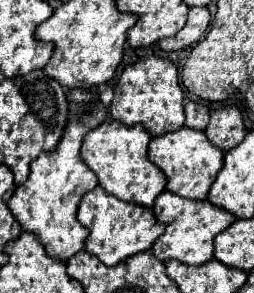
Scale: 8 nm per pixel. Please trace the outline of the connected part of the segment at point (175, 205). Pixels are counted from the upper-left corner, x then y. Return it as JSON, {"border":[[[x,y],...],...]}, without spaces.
{"border":[[[164,191],[156,197],[152,211],[156,213],[156,219],[166,225],[164,235],[160,235],[154,241],[154,247],[152,247],[154,255],[162,261],[178,259],[188,265],[202,265],[206,261],[212,261],[214,259],[214,247],[212,247],[214,237],[234,223],[232,213],[224,209],[216,209],[216,205],[212,205],[210,201],[184,199],[170,191]]]}

